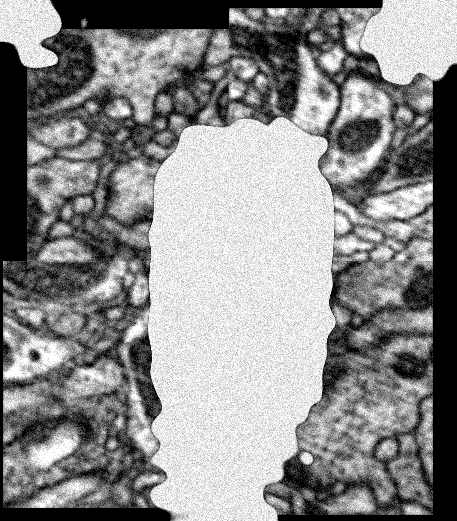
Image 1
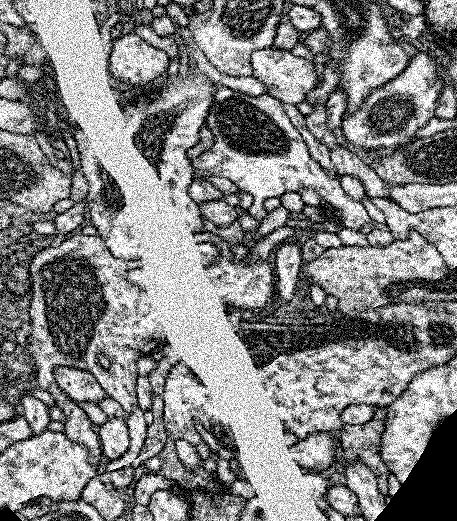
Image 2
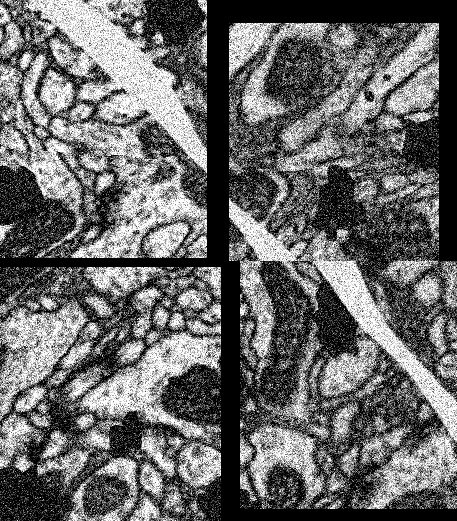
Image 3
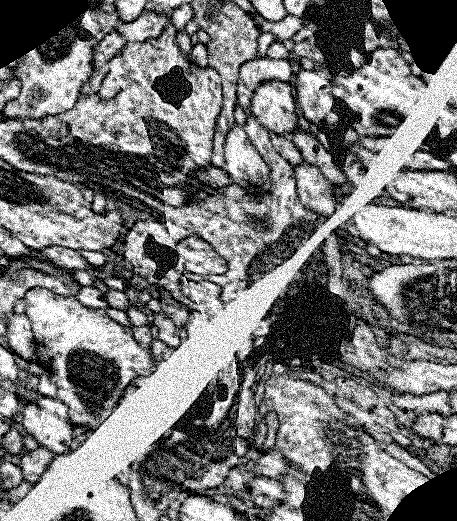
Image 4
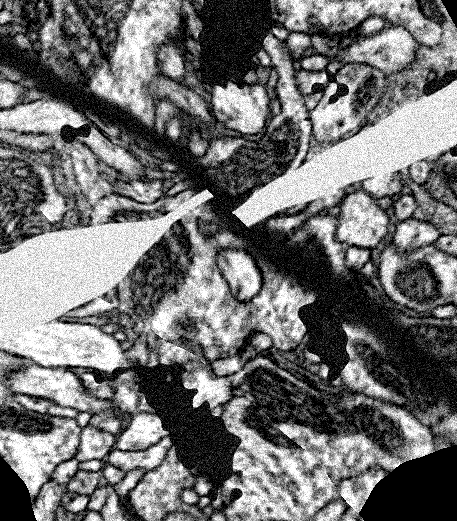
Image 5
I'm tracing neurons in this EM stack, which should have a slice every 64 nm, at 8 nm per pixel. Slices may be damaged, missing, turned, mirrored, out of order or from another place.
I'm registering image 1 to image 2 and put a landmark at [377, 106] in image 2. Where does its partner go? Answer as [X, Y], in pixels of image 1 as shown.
[333, 136]

